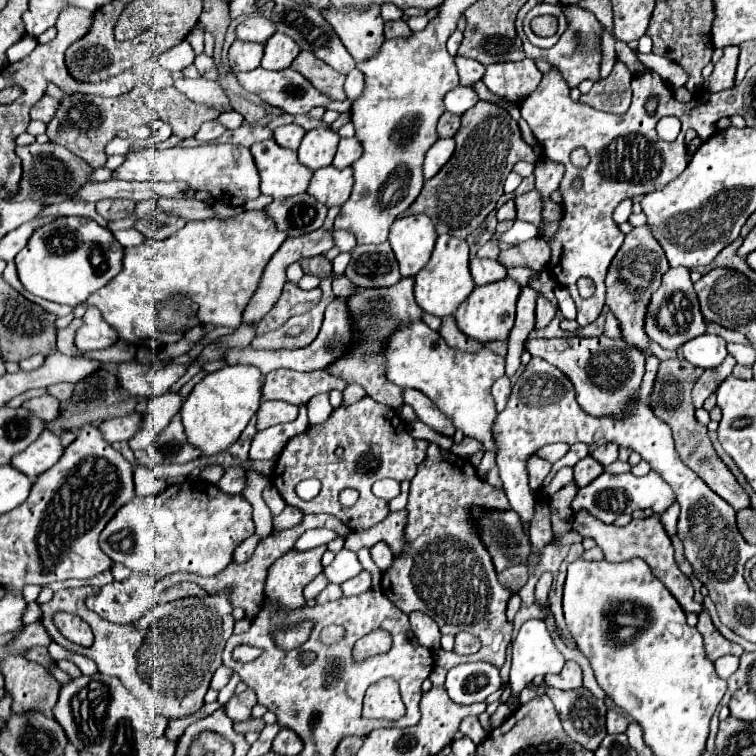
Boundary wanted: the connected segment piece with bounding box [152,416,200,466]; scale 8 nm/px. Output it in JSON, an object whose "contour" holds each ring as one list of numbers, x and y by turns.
{"contour":[[176,416,170,426,166,426,160,432,160,438,152,446,154,450,154,464,186,464,200,456,200,452,186,444,186,434,180,422,180,416]]}

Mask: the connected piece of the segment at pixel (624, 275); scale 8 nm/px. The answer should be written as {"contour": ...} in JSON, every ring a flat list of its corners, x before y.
{"contour":[[644,224,644,226,634,228,632,232,626,234,626,240,624,240,622,248,618,250,618,254,614,256,608,276,606,276,606,290,608,290,606,292,606,306,620,322,622,340,626,344,638,348,640,352,644,352,646,358,652,354,650,352,650,338,644,330,646,308,650,304,652,294,658,290,662,276,668,272,668,268,670,266,668,266,662,246,654,238,652,228,648,224]]}

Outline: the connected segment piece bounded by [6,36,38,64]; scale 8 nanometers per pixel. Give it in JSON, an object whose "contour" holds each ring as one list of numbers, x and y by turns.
{"contour":[[26,36,24,40,20,40,20,42,16,42,14,46,10,46,8,48,8,62,12,64,12,62,18,62,18,60,22,60,24,56,28,56,34,48,36,48,36,40,34,38,30,38,30,36]]}

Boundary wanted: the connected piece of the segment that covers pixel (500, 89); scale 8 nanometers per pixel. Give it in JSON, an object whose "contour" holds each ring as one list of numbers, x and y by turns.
{"contour":[[528,58,520,62,502,62,502,64,490,64,486,66,482,82,488,86,490,92,494,92,500,98,520,102,542,80,542,72,536,68,536,64]]}

